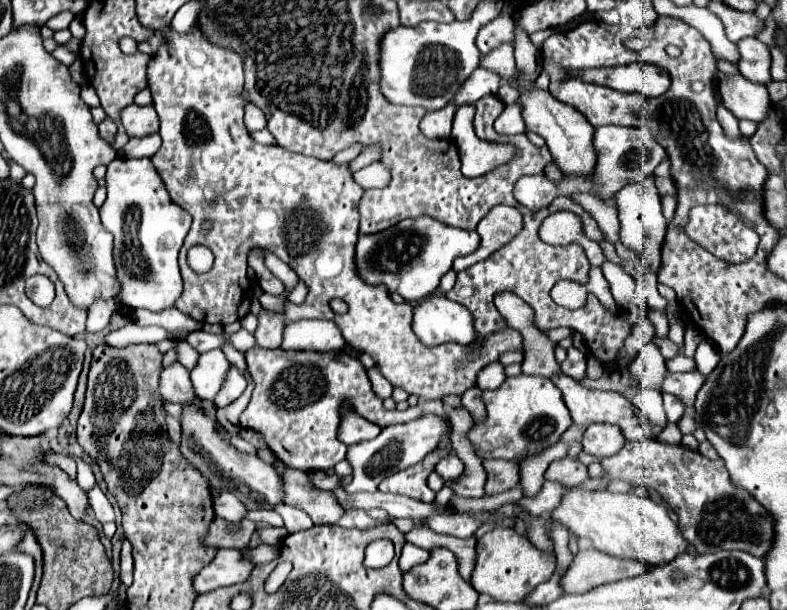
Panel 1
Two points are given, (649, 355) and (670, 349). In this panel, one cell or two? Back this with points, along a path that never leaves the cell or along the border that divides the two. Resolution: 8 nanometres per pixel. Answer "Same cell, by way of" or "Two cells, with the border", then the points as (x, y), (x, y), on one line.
Two cells, with the border (652, 341), (659, 347), (661, 355), (663, 355), (663, 357), (666, 359)

